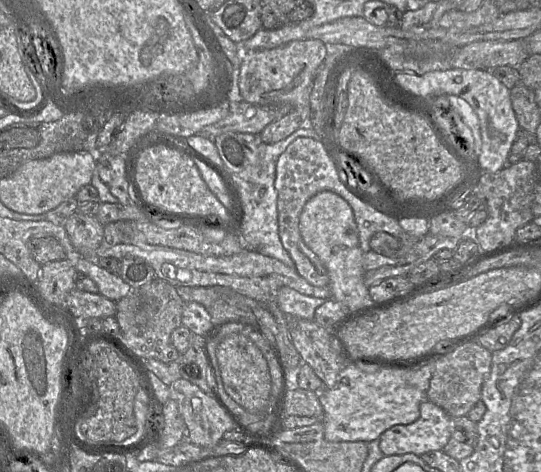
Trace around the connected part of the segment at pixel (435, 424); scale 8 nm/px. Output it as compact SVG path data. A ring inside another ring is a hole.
M427 399L420 404L419 410L416 421L409 425L395 425L378 438L384 456L407 453L421 456L443 450L450 439L451 417Z

